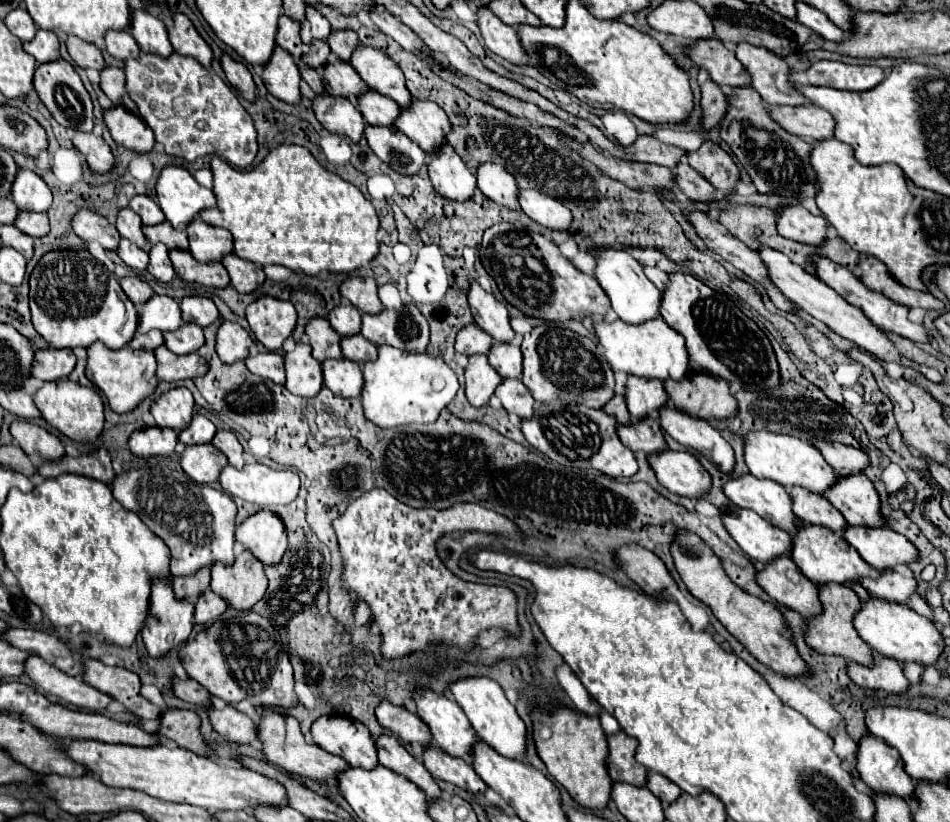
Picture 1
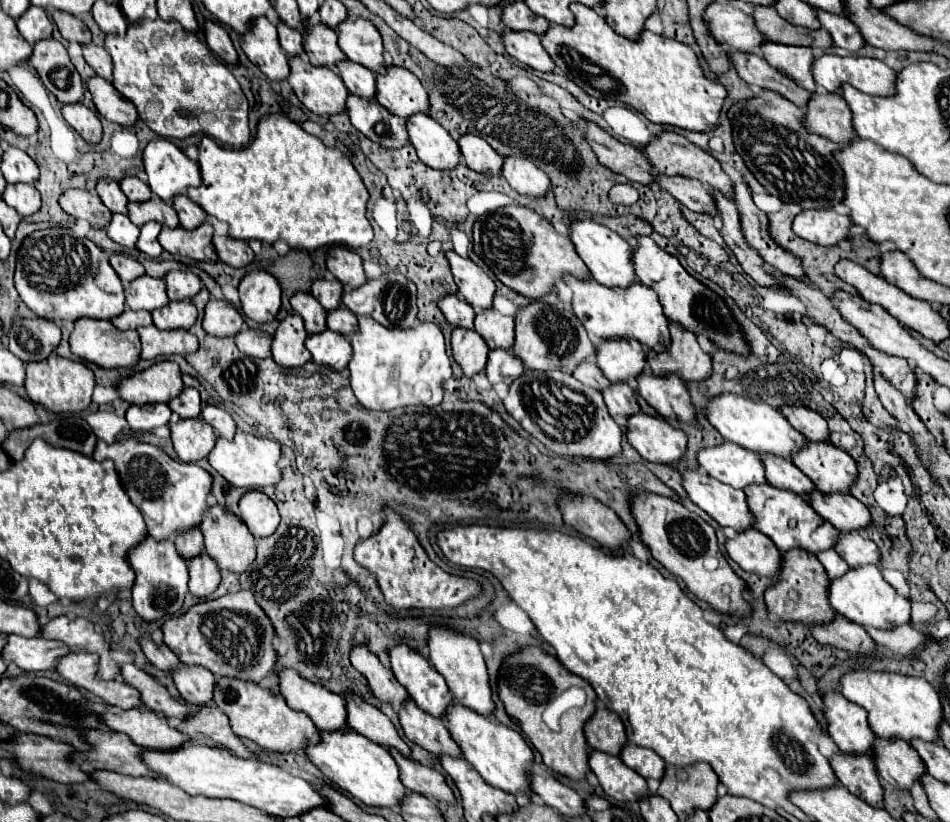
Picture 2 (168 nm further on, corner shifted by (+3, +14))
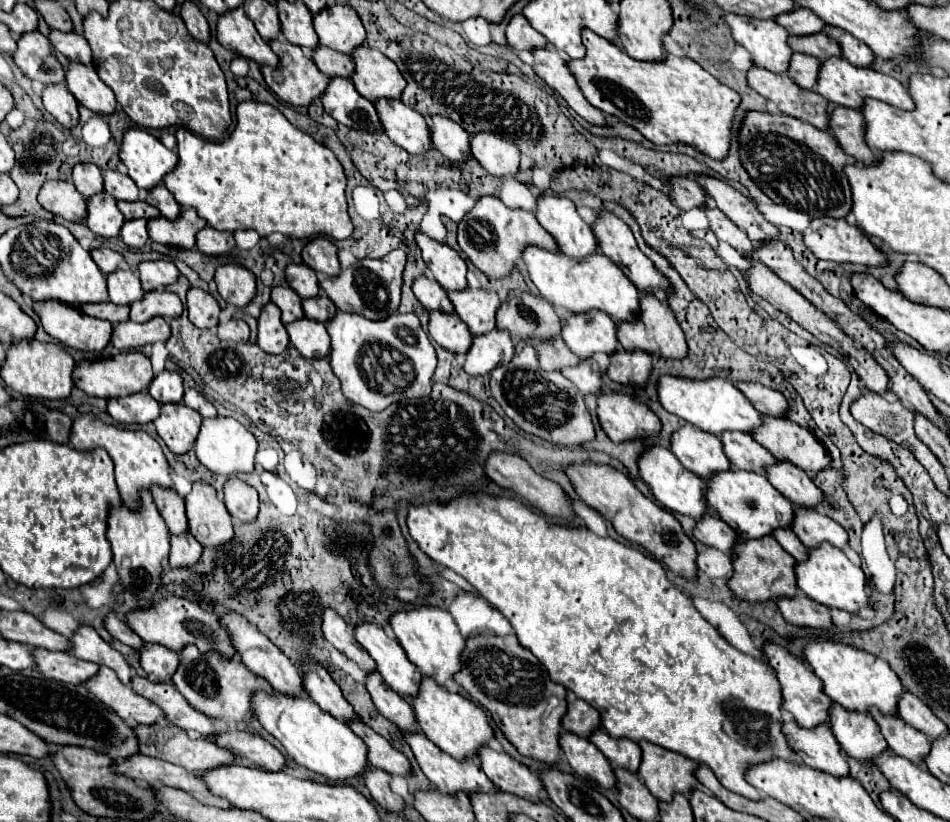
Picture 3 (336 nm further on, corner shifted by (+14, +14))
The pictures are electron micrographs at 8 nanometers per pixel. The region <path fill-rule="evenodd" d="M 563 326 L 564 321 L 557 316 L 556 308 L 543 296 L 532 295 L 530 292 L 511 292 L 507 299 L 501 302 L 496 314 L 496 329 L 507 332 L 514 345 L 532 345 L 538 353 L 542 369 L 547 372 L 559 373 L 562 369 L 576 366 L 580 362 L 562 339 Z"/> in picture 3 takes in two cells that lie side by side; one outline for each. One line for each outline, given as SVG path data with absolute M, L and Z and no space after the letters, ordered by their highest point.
M511 292L505 301L501 302L496 314L496 329L507 332L514 345L534 342L551 342L562 336L564 321L557 316L556 308L549 304L543 296L532 295L530 292Z
M558 336L556 340L548 343L530 341L530 345L538 353L544 371L559 373L562 369L576 366L580 362L580 359L567 347L562 336Z

